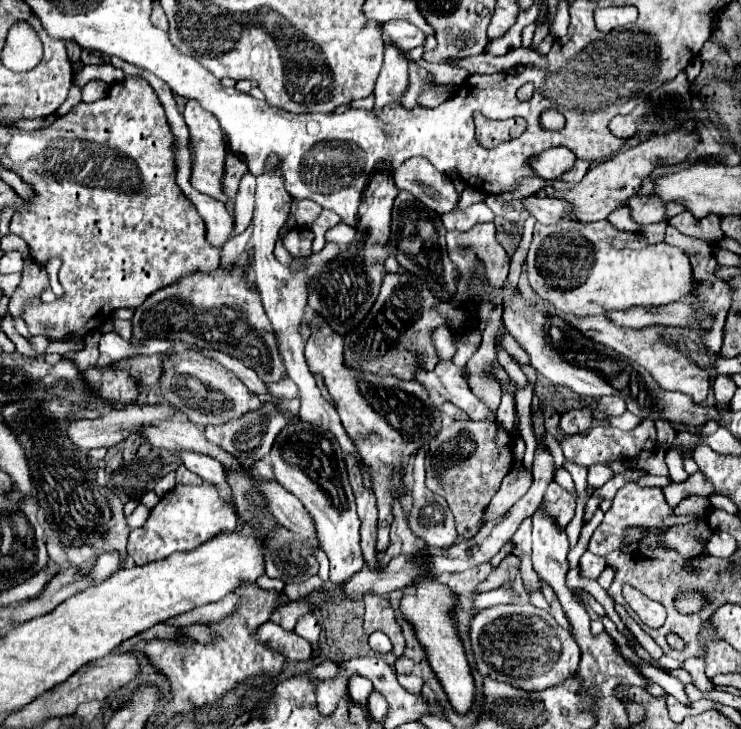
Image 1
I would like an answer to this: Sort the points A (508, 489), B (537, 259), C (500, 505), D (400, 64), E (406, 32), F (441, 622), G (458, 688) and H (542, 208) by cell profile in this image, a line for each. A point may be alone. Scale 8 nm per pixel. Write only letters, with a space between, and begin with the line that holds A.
A C
B
D
E
F G
H

